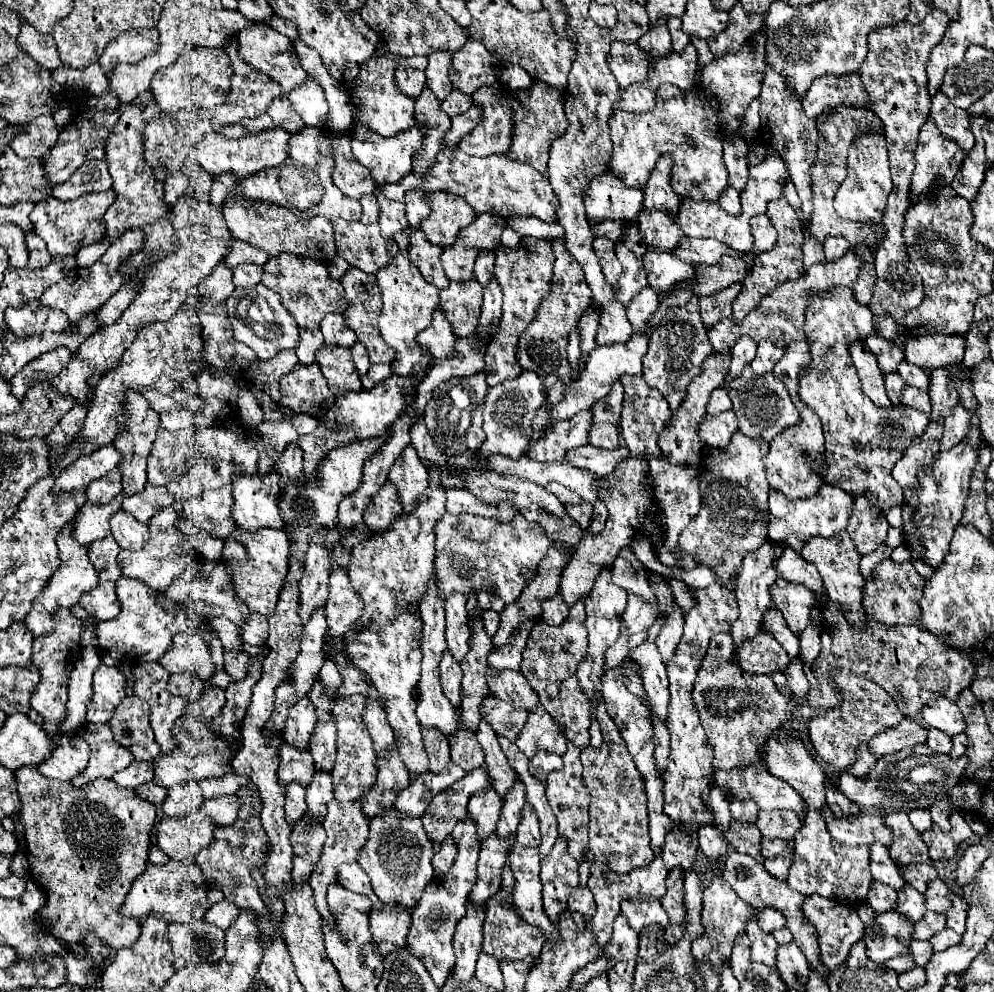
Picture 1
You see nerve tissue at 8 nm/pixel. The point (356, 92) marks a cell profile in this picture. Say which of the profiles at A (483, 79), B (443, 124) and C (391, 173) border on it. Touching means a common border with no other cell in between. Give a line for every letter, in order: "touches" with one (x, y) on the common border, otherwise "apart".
A: apart
B: touches (412, 112)
C: touches (379, 133)

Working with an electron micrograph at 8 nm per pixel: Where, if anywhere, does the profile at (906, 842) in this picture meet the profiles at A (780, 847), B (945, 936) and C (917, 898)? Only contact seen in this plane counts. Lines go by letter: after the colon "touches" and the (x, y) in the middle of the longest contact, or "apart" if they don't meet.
A: apart
B: apart
C: apart

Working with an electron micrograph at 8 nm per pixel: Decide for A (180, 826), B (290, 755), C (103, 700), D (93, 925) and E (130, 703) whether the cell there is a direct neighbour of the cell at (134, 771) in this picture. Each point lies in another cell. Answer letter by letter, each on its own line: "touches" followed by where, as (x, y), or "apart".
A: apart
B: apart
C: apart
D: touches (120, 786)
E: touches (143, 761)

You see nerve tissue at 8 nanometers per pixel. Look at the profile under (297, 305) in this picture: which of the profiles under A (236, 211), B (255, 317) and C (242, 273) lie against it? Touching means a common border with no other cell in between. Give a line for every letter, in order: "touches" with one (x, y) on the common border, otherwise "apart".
A: touches (301, 256)
B: touches (282, 304)
C: touches (261, 275)

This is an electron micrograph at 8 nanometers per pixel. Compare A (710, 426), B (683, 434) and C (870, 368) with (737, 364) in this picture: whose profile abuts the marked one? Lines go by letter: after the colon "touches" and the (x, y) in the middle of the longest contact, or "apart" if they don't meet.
A: apart
B: touches (725, 369)
C: apart

